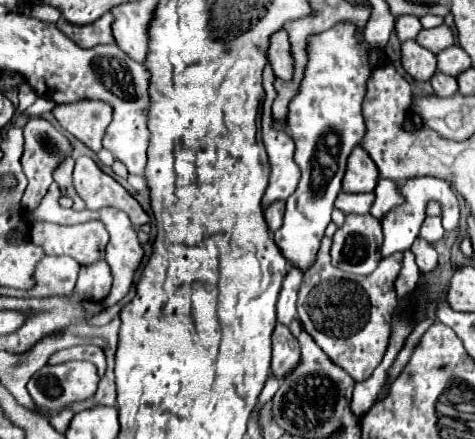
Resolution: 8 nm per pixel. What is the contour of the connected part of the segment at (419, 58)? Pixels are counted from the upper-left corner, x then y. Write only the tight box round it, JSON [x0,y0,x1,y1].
[401,41,437,81]

